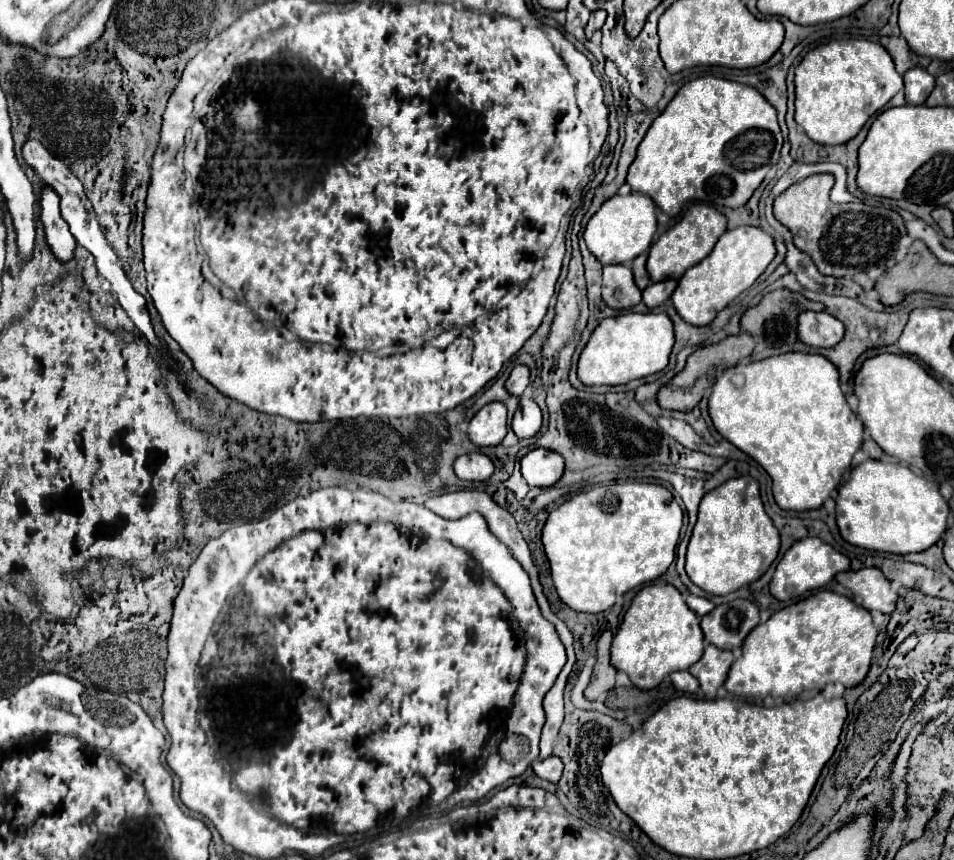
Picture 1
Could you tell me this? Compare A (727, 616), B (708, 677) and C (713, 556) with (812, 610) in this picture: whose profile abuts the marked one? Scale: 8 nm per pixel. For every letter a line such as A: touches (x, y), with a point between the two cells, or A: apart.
A: touches (747, 636)
B: touches (729, 669)
C: apart

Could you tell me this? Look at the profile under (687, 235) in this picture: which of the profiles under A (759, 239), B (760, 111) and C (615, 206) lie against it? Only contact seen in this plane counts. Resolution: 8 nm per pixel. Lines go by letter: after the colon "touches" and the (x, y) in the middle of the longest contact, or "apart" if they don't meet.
A: touches (705, 256)
B: touches (709, 203)
C: touches (652, 241)

